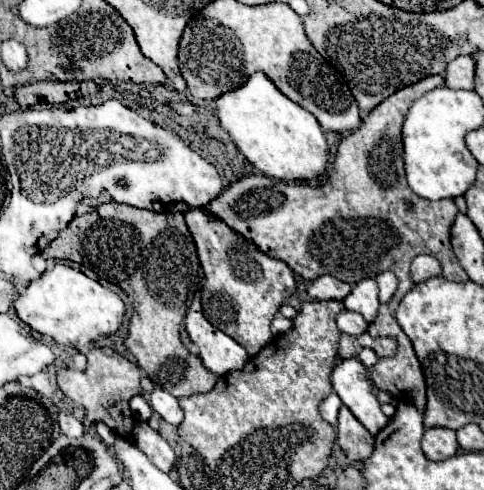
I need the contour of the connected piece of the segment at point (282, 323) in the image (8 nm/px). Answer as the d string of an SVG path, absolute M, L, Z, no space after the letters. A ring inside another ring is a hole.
M278 313L278 315L274 317L274 321L272 321L272 333L274 333L274 337L286 333L286 331L290 329L290 325L292 325L292 321L290 321L290 319L284 319L284 317Z

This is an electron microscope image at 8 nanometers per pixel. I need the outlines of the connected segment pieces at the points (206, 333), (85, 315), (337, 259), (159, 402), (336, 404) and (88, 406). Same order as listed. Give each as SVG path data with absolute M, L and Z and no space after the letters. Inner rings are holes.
M198 289L194 295L184 325L190 341L200 349L198 357L202 359L202 365L216 375L226 375L230 371L244 367L244 363L248 361L248 353L232 337L228 337L210 321L206 321L206 317L202 315L200 291L202 289Z
M56 263L34 279L16 299L14 307L20 321L66 347L84 347L98 337L118 331L124 317L124 303L114 291L64 263Z
M432 75L428 79L422 79L420 83L408 85L388 99L384 99L378 107L374 107L360 123L360 127L348 135L342 137L336 149L336 157L332 163L330 177L320 185L308 185L308 183L286 183L280 179L272 179L266 175L246 175L240 181L230 183L204 211L212 213L214 217L222 219L232 231L240 233L244 239L252 241L262 253L284 261L294 273L298 273L302 279L316 279L324 273L330 273L342 281L360 281L364 277L376 277L380 271L394 271L398 277L398 291L387 304L380 304L378 317L370 323L368 333L372 337L392 337L398 343L398 351L392 357L378 359L376 365L370 367L370 379L374 385L382 391L392 393L398 401L412 403L420 413L426 409L426 383L422 375L422 367L418 363L418 357L414 353L414 347L408 339L408 335L400 329L396 323L396 309L402 301L402 297L412 289L410 279L410 263L418 253L428 255L446 255L446 273L452 273L452 281L466 281L468 275L458 263L452 245L450 245L450 227L454 223L454 217L458 213L452 199L438 199L428 201L418 197L406 183L404 175L404 161L402 161L402 139L400 139L400 127L404 121L404 115L412 107L412 103L428 93L434 87L444 85L442 75Z
M156 387L156 389L152 391L148 403L150 403L150 407L152 407L166 423L170 423L170 425L180 425L180 423L182 423L184 413L182 413L182 409L180 409L180 405L178 405L178 399L176 399L174 395L170 395L168 391Z
M330 393L322 403L320 403L320 413L322 413L322 417L330 423L330 425L334 425L336 427L336 423L338 423L338 411L340 411L340 407L342 407L342 401L340 401L340 397L336 395L336 393Z
M92 347L88 351L88 365L84 371L78 371L74 367L58 367L58 387L66 397L72 401L78 401L86 409L86 419L90 421L102 421L112 431L116 431L124 439L132 439L134 435L134 415L128 407L128 401L134 395L140 395L140 377L142 369L128 361L126 357L118 355L110 347Z

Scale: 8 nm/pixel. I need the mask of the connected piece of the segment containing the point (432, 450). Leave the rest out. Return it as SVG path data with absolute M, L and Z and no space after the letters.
M432 427L424 431L422 437L422 451L432 461L442 461L458 453L458 441L456 431L444 429L444 427Z

